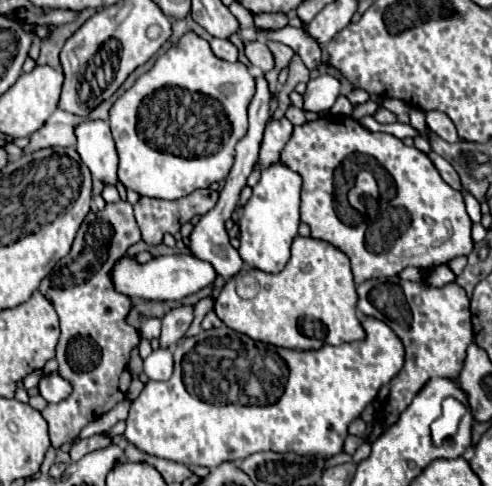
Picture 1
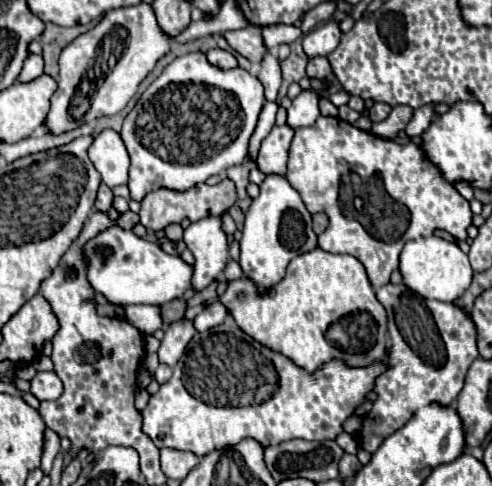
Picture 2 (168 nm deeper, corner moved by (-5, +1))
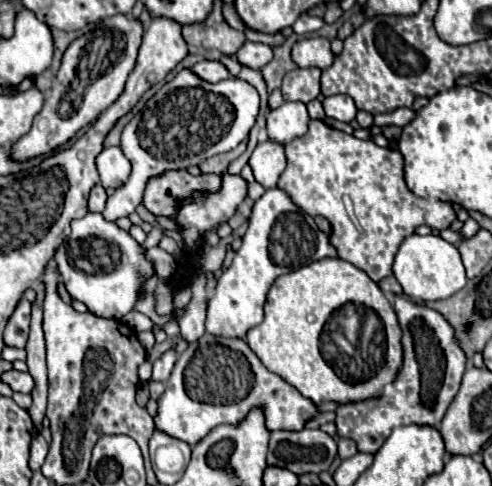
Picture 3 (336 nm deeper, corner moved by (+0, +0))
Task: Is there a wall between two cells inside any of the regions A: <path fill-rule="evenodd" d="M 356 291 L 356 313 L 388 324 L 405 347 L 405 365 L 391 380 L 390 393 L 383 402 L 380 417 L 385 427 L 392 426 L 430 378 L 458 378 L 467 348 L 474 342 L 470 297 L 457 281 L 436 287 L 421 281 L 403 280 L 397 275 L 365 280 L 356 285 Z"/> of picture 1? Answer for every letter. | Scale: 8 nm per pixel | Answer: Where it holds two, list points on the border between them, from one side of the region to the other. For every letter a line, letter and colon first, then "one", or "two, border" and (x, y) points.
A: one

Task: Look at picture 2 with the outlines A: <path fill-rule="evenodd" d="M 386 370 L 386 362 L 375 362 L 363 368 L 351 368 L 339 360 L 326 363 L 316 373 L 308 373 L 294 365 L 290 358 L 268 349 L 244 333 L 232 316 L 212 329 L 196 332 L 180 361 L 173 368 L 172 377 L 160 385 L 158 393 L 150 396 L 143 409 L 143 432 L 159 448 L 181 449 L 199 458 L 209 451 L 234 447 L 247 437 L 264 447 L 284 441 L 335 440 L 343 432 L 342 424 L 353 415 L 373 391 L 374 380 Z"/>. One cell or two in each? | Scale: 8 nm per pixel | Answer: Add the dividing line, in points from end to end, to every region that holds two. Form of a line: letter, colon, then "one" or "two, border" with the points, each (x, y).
A: one

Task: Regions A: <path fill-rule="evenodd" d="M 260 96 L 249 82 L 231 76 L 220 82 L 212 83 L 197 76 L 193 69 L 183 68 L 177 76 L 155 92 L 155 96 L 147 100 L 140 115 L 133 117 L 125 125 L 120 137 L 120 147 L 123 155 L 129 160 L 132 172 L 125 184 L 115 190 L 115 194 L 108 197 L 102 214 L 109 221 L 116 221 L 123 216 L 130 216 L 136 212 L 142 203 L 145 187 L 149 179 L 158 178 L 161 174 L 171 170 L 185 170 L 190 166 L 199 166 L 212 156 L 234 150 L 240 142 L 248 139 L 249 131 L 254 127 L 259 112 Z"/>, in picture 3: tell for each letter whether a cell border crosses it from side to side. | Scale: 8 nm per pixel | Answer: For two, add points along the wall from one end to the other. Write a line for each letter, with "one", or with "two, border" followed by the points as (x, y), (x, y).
A: one

